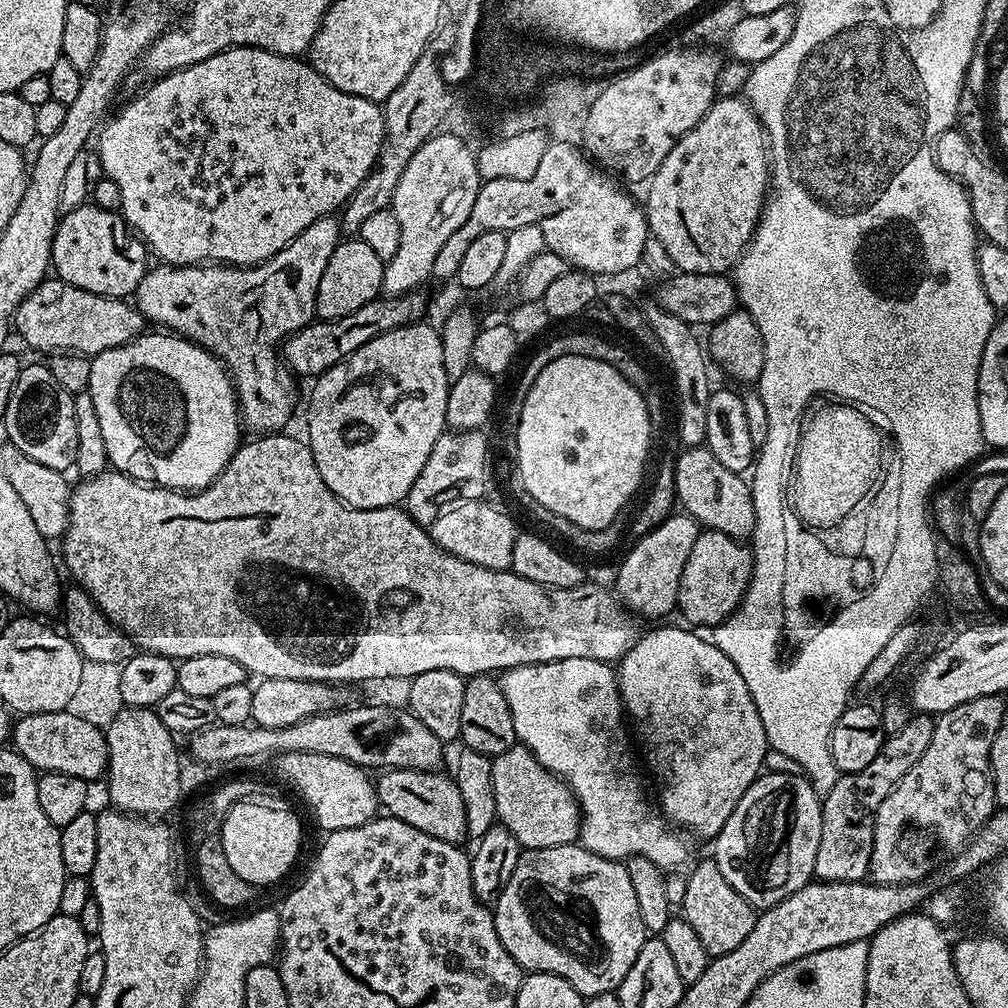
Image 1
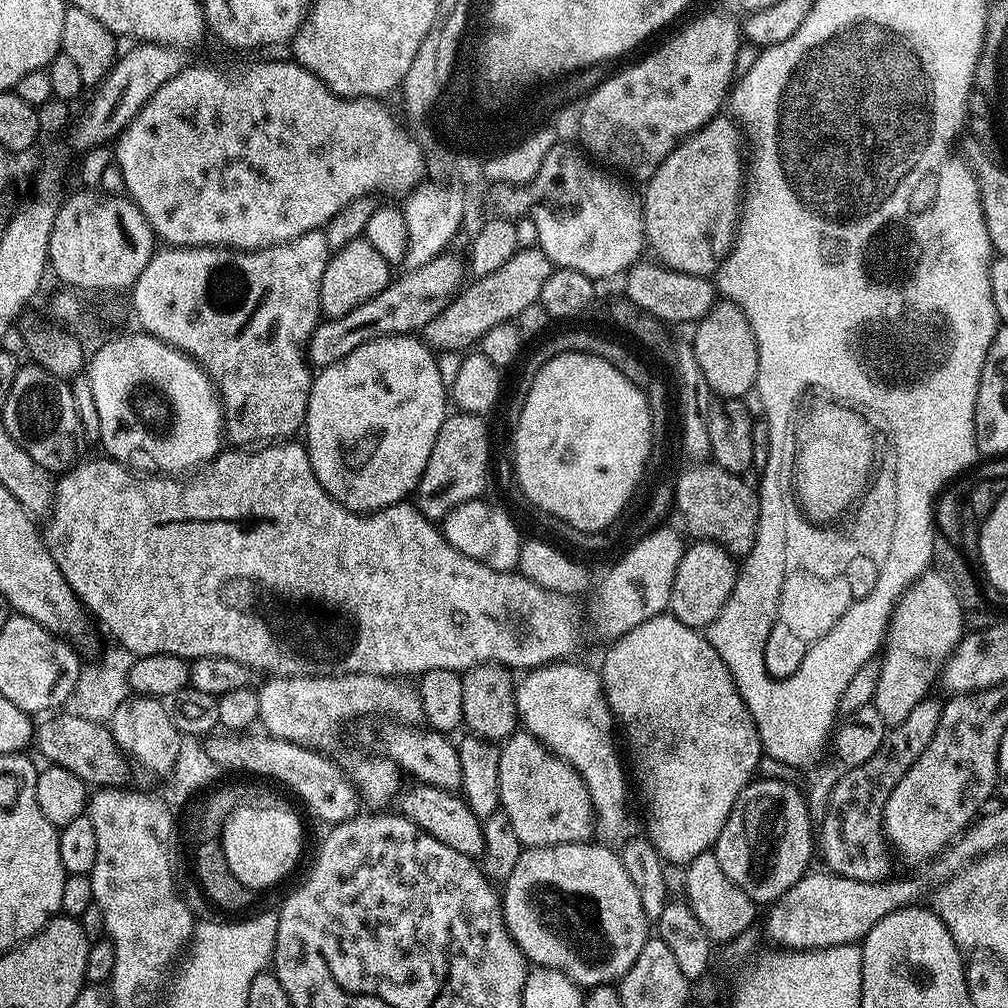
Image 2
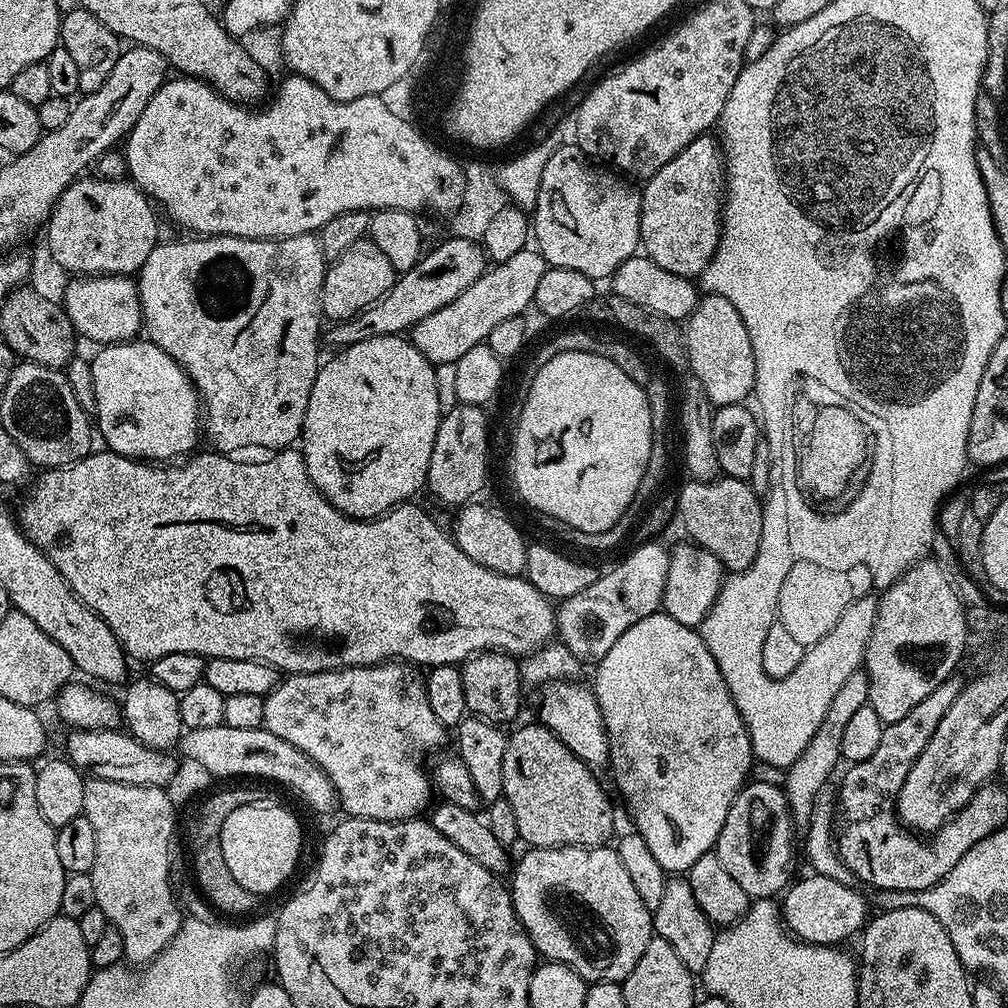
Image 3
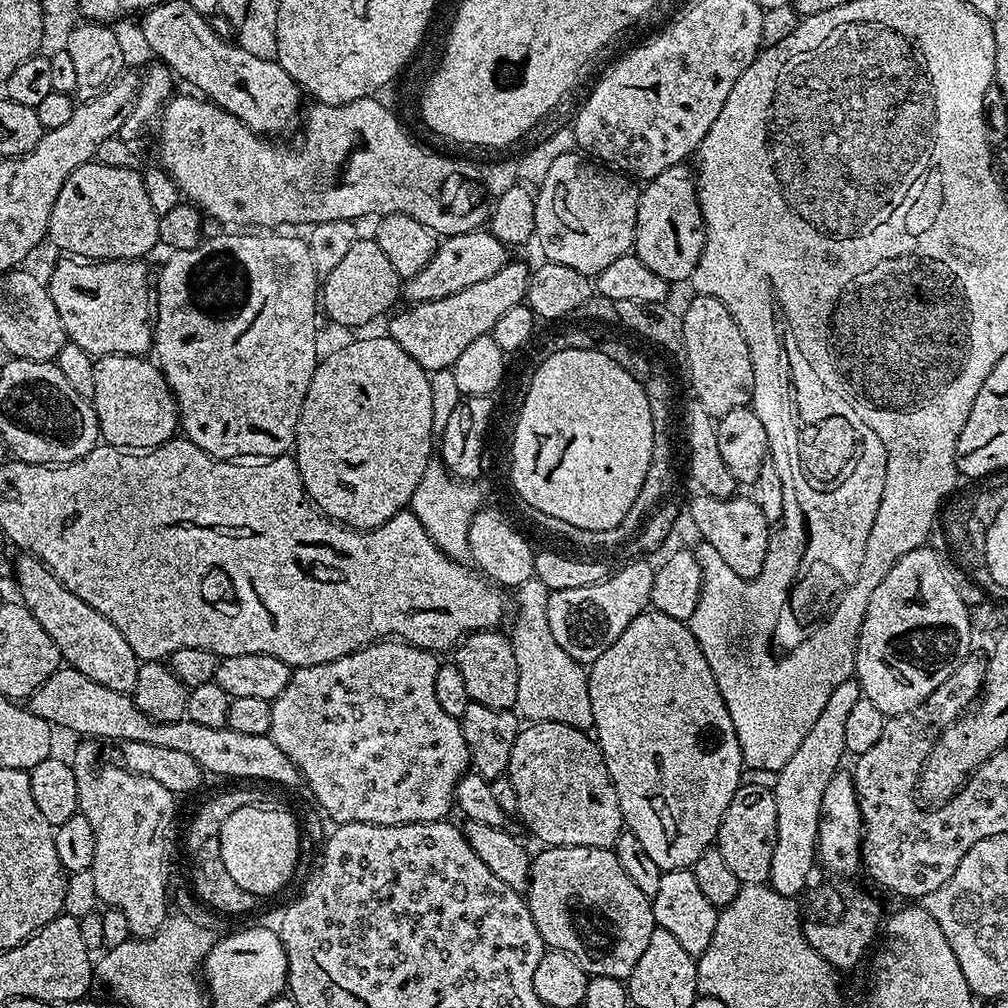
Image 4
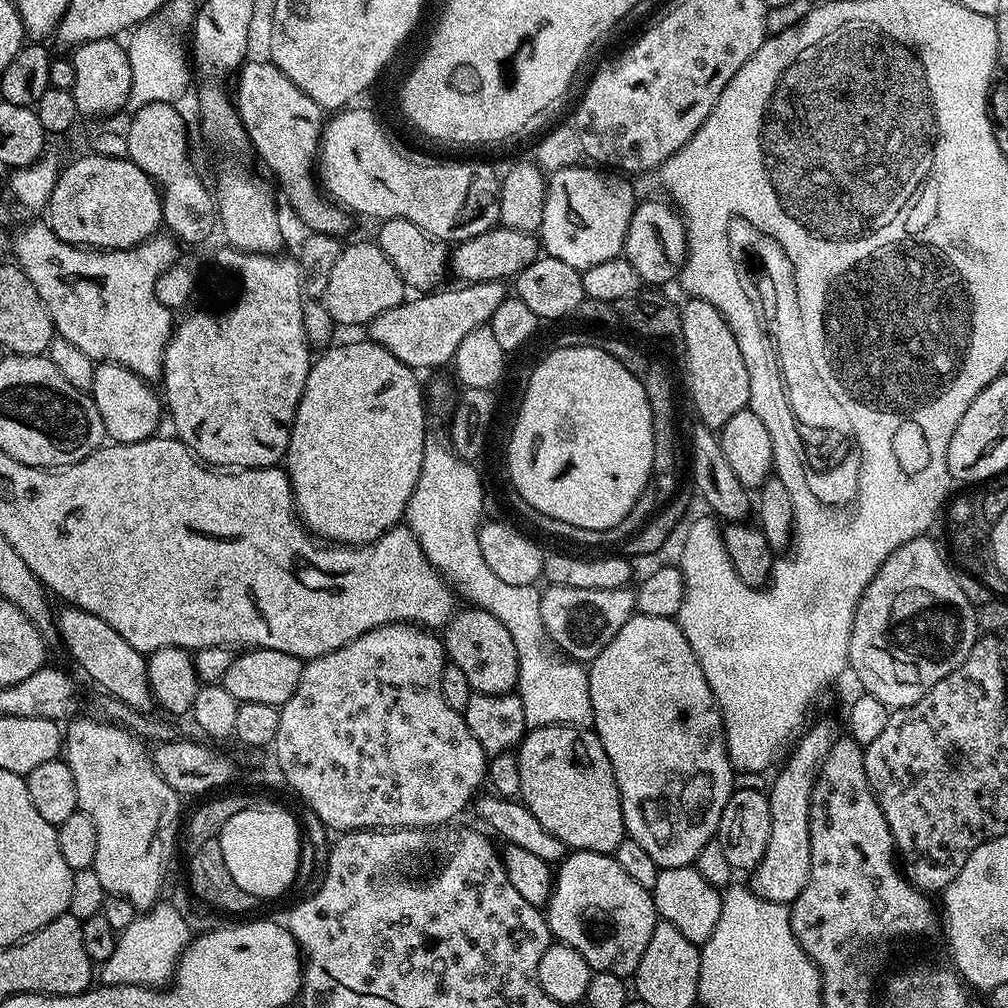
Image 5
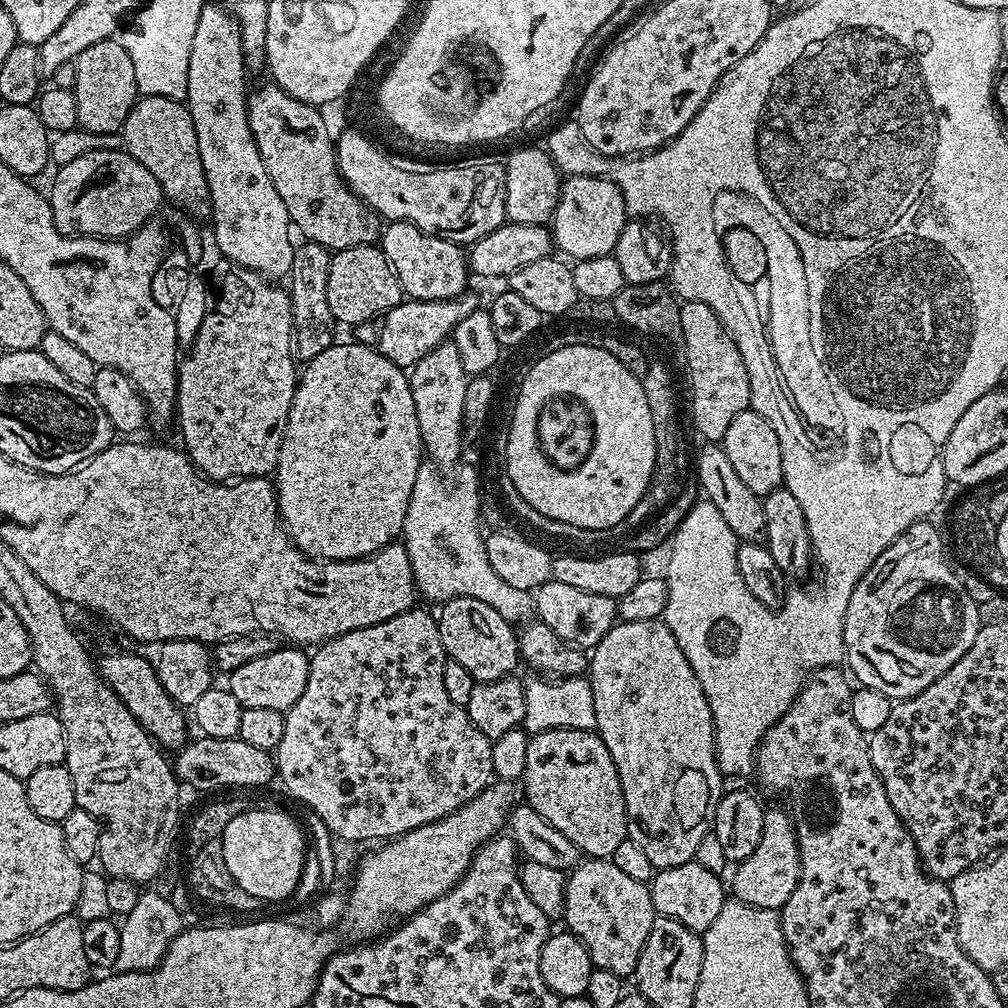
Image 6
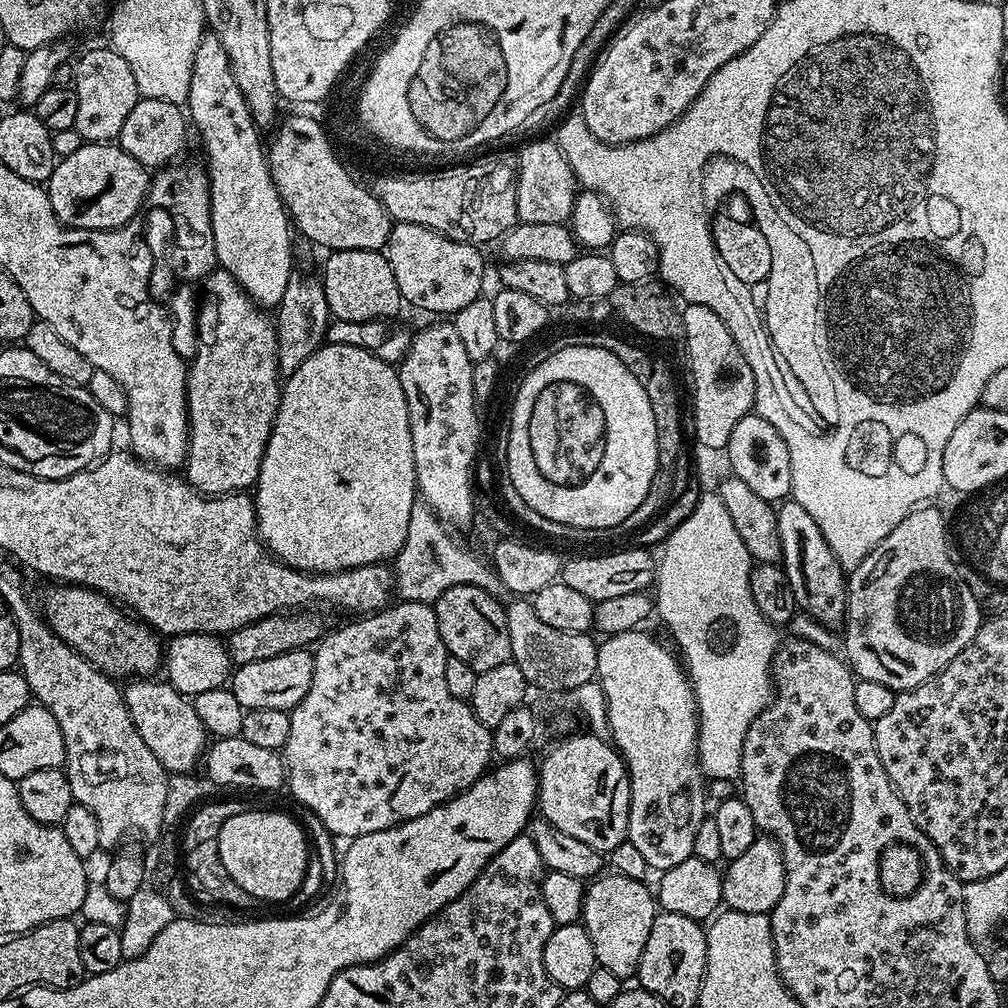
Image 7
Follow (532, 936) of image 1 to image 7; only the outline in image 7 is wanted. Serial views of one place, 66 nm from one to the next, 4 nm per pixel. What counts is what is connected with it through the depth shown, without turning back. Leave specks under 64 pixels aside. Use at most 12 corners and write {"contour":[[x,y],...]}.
{"contour":[[601,874],[580,920],[597,965],[635,977],[658,911],[643,880]]}

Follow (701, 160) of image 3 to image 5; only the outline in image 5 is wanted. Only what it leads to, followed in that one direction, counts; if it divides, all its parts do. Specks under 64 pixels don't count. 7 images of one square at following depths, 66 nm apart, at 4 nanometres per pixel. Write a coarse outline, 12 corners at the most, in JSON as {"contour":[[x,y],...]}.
{"contour":[[667,199],[635,205],[622,255],[645,285],[679,277],[683,215]]}

